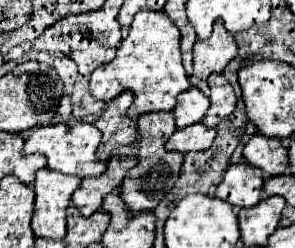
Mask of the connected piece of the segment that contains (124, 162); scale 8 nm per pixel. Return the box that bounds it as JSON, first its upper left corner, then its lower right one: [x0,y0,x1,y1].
[72,156,138,216]

